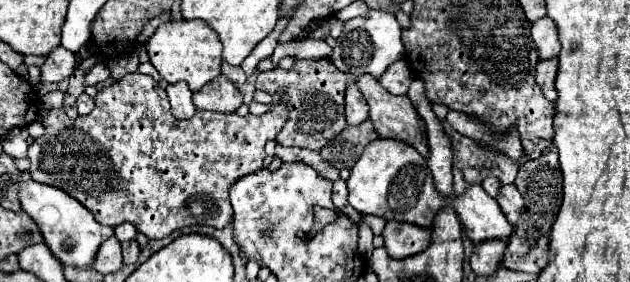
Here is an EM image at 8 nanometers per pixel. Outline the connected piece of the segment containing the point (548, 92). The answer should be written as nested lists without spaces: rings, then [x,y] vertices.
[[[549,58],[549,60],[539,60],[537,64],[537,84],[543,90],[543,96],[551,102],[557,100],[557,90],[555,90],[555,74],[557,74],[557,58]]]

